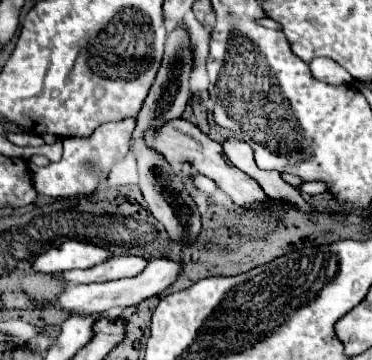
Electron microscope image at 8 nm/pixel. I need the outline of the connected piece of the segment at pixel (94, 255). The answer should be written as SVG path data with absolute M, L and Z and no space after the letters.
M67 240L61 246L51 248L49 252L37 256L33 262L33 270L55 274L55 272L65 272L75 268L91 268L93 264L101 264L101 260L107 260L109 256L111 254L99 246Z

